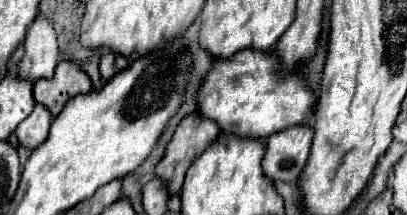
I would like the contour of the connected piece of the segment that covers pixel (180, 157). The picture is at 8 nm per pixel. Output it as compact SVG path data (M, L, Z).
M198 114L182 118L162 160L156 166L156 176L166 182L172 196L180 192L186 170L216 140L218 132L220 130L216 130L214 120L202 118Z

